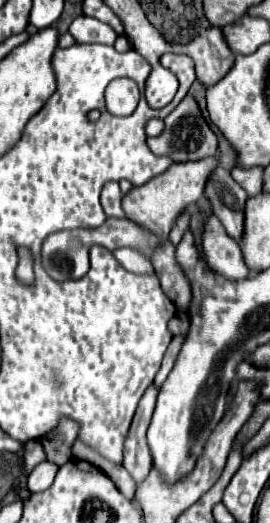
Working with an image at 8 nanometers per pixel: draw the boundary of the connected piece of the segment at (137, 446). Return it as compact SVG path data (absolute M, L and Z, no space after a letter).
M154 385L148 387L144 397L140 399L140 405L136 409L134 421L130 425L130 431L128 431L128 437L126 437L126 443L124 443L122 465L132 475L136 485L140 485L152 469L150 467L150 449L148 449L148 443L146 443L146 427L150 425L156 395L158 395L158 389L154 389Z

